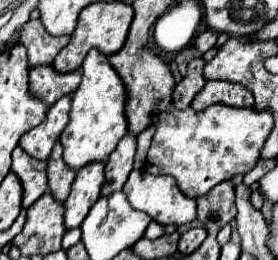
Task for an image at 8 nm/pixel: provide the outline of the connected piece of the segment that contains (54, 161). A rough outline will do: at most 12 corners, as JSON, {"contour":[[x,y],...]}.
{"contour":[[56,142],[48,166],[48,188],[56,202],[64,202],[76,174],[64,166]]}

